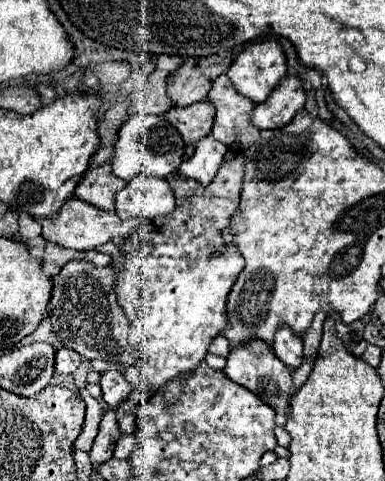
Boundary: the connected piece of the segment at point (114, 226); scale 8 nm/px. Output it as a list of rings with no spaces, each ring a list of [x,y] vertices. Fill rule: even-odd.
[[[69,197],[63,203],[63,209],[59,209],[59,213],[55,215],[55,219],[39,219],[41,227],[43,227],[43,237],[49,243],[67,247],[67,249],[75,249],[75,251],[89,251],[97,245],[103,245],[107,241],[111,241],[113,237],[127,237],[129,233],[133,233],[135,229],[141,227],[143,219],[141,217],[133,217],[133,219],[119,219],[119,215],[115,211],[101,211],[99,207],[93,207],[87,201],[81,201],[77,197]]]

